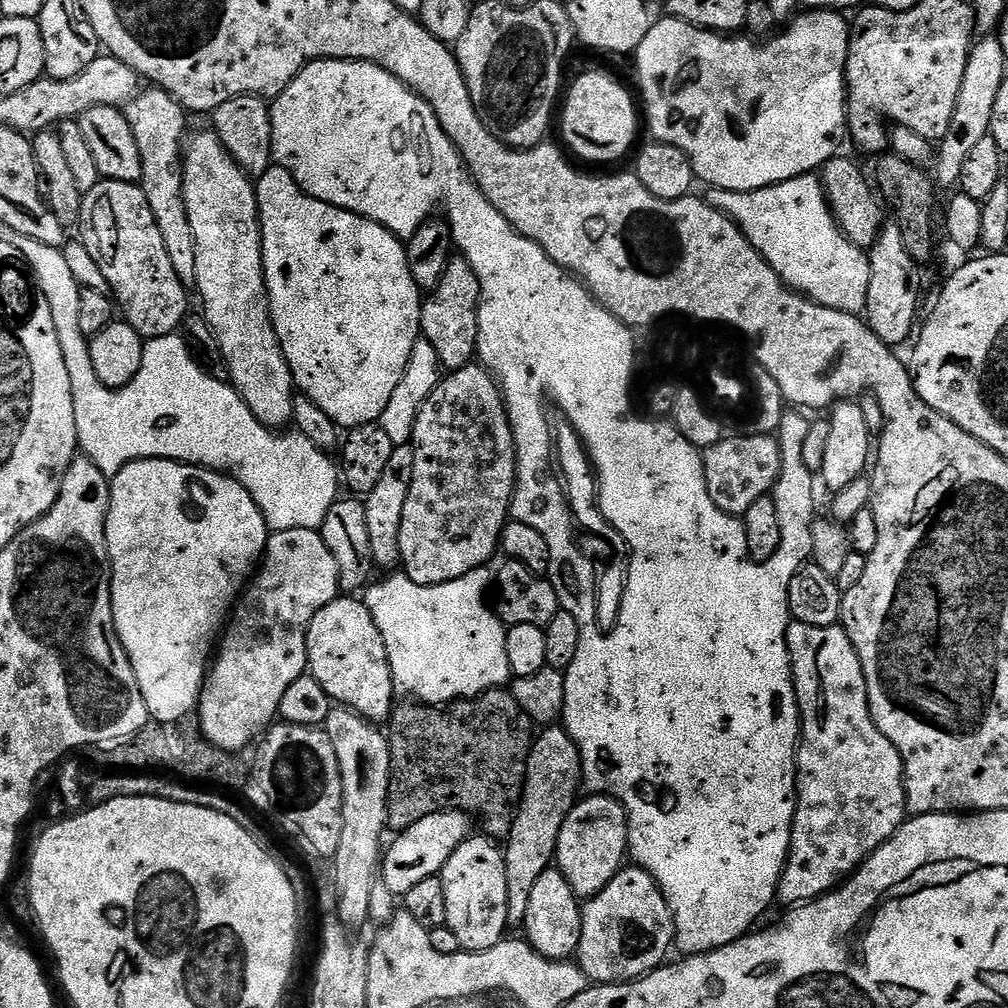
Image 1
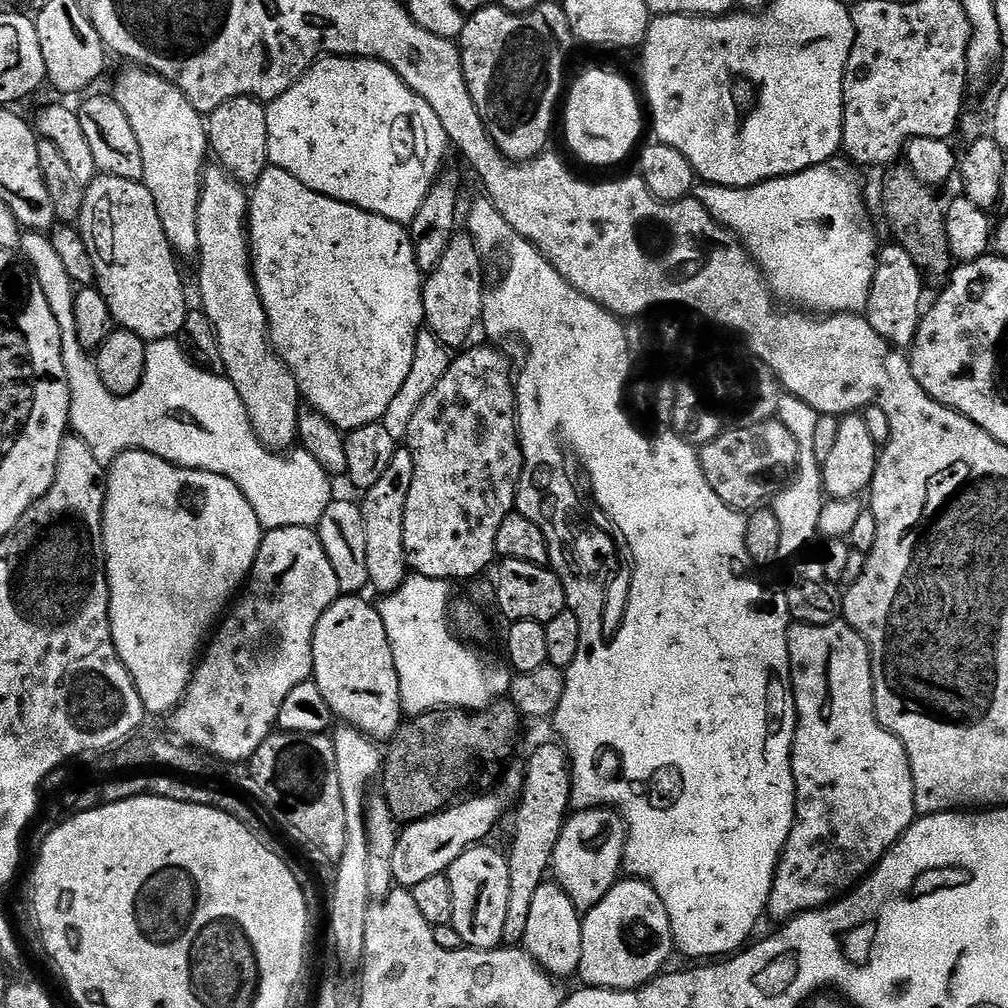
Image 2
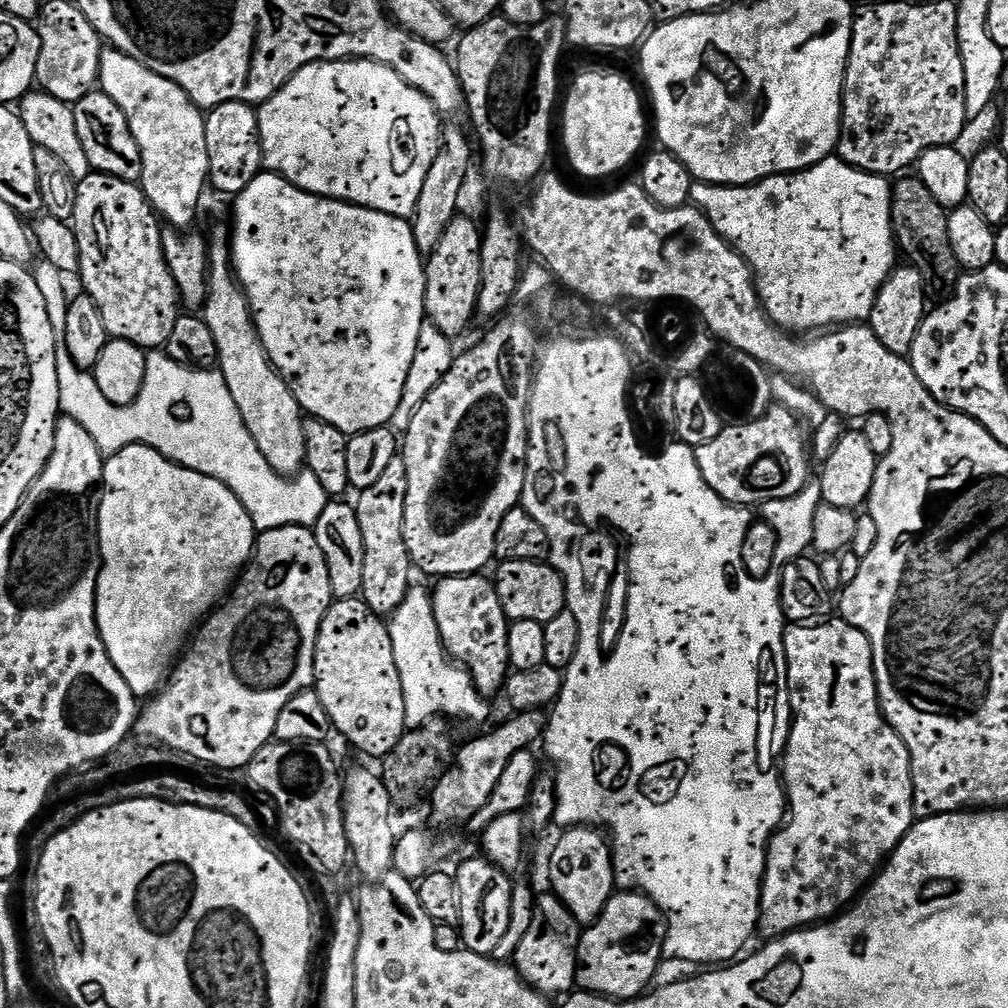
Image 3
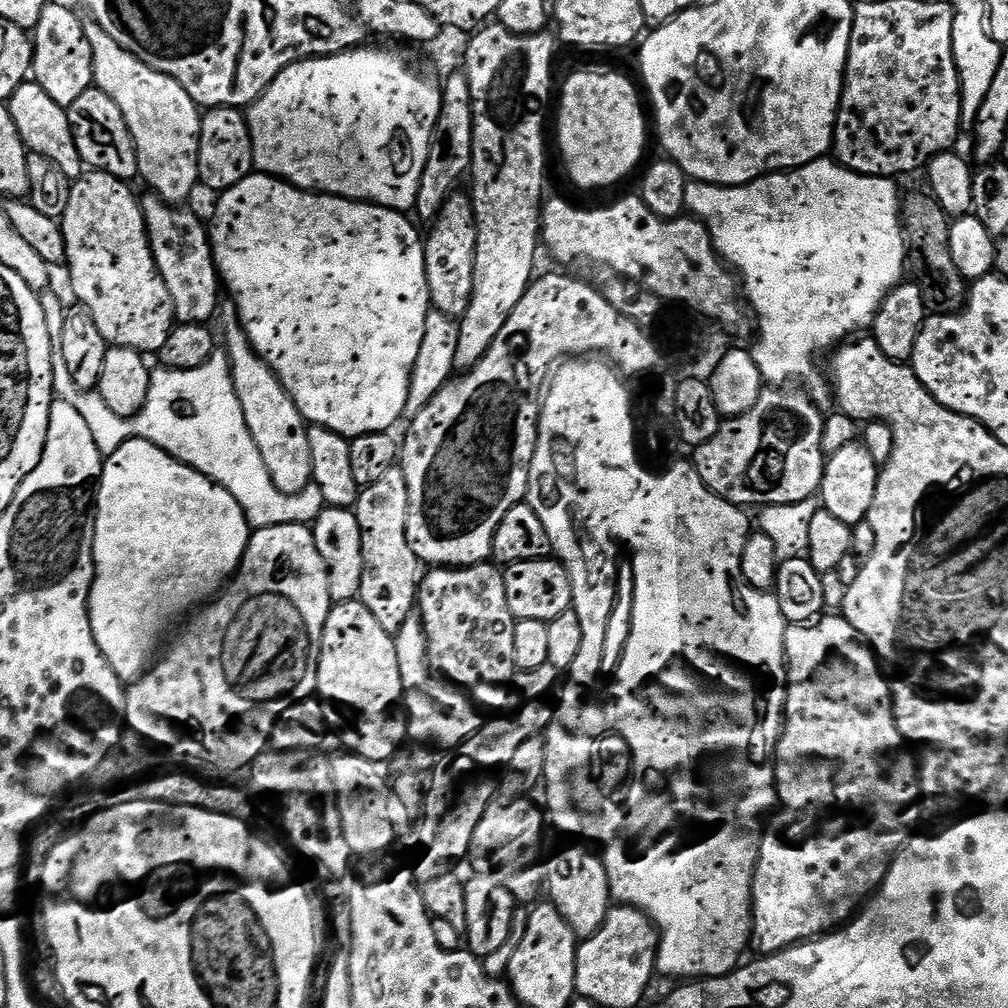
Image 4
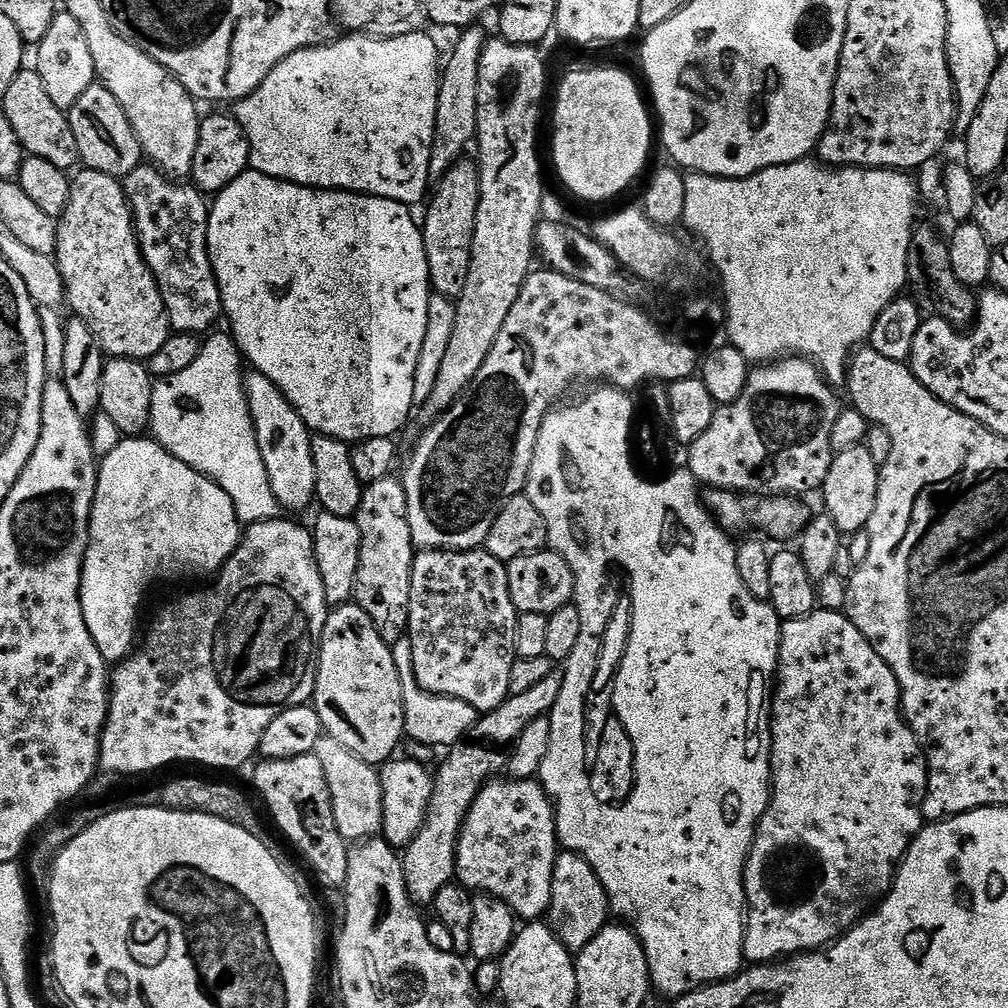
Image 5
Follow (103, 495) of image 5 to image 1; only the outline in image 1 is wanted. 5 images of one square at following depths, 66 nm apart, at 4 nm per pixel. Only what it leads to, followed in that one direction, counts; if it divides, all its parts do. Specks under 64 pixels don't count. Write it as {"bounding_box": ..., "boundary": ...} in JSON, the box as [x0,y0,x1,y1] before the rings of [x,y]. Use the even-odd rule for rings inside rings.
{"bounding_box":[106,460,270,724],"boundary":[[[135,460],[130,462],[118,475],[110,480],[110,502],[106,518],[106,546],[108,547],[108,567],[112,582],[112,613],[116,637],[122,642],[130,658],[130,666],[138,678],[138,690],[146,702],[149,717],[157,724],[179,724],[189,719],[188,715],[197,711],[200,689],[204,687],[206,669],[214,652],[214,645],[239,601],[250,577],[257,571],[268,547],[270,529],[263,514],[258,510],[254,498],[237,480],[227,474],[213,472],[194,464],[181,464],[179,460]]]}

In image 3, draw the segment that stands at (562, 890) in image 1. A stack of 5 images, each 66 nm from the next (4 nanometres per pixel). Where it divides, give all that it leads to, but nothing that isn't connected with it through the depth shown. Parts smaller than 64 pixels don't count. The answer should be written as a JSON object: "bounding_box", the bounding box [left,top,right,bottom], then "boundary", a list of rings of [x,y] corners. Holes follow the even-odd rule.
{"bounding_box":[514,895,582,998],"boundary":[[[547,895],[536,896],[534,923],[530,926],[526,938],[518,942],[514,967],[531,988],[544,996],[555,998],[555,996],[563,997],[571,993],[576,984],[576,951],[580,945],[582,928],[570,914],[568,907],[557,896]]]}

